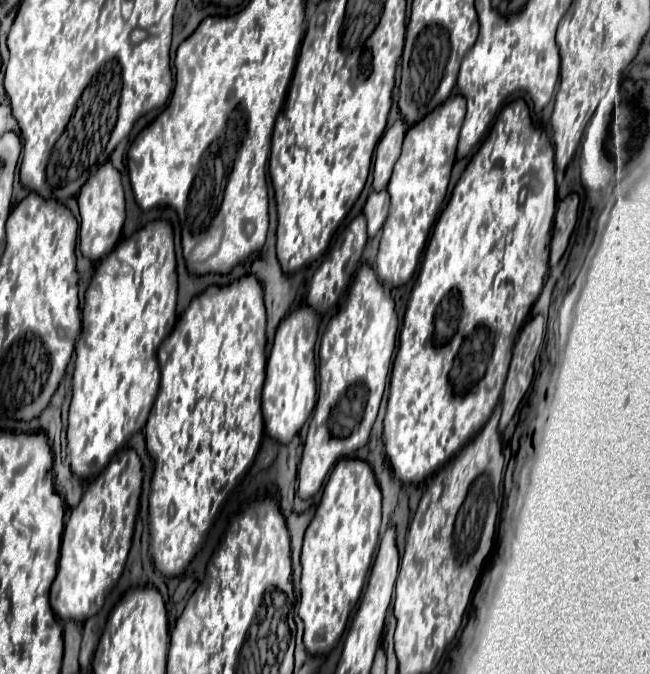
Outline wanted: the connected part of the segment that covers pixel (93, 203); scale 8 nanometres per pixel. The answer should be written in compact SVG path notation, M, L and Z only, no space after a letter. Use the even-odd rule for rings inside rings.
M105 162L97 174L93 174L87 184L81 188L79 196L79 212L81 212L81 230L79 230L79 248L85 258L97 262L105 258L119 242L123 222L125 222L125 192L121 184L121 174L113 168L111 162Z

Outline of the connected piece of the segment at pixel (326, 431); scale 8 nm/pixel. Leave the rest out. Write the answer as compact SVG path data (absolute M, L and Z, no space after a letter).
M361 264L361 268L357 270L357 274L353 278L353 284L349 286L343 306L331 318L331 322L323 334L323 340L321 340L319 400L317 400L317 406L315 406L311 422L309 422L309 434L305 440L305 448L303 448L303 456L301 456L299 472L297 472L297 478L299 478L297 492L303 500L313 498L323 488L323 482L327 480L331 468L337 464L337 460L341 456L353 454L369 442L371 428L377 418L379 404L381 404L381 398L385 392L385 384L387 384L387 376L389 376L389 368L391 368L391 358L395 352L397 326L399 326L399 320L395 314L395 304L393 304L391 292L383 284L379 284L371 266Z

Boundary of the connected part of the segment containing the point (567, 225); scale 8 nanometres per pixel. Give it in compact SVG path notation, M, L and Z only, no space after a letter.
M569 194L565 200L557 204L553 234L549 240L549 266L553 268L565 254L569 238L577 224L577 210L579 210L579 196Z

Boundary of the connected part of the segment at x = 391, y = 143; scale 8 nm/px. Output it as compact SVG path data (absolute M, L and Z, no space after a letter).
M399 118L391 128L387 128L385 136L381 138L377 150L375 150L375 166L373 166L373 190L381 192L387 188L391 180L393 166L401 154L401 144L405 138L407 126Z

